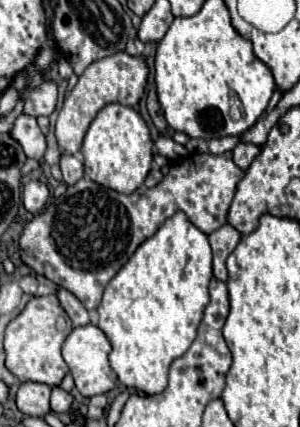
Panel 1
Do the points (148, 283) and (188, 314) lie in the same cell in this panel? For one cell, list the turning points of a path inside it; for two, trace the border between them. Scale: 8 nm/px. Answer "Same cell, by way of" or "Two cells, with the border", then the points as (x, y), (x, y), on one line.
Same cell, by way of (187, 314)

